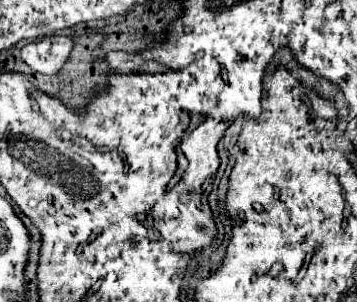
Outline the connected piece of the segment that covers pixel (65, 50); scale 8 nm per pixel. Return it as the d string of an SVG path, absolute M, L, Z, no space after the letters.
M55 34L25 44L21 48L21 60L29 68L51 76L63 68L71 50L73 50L73 40L69 36Z

